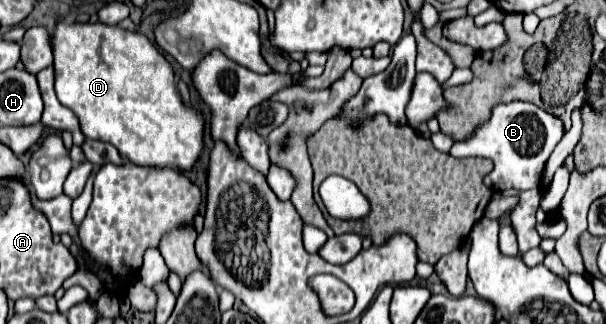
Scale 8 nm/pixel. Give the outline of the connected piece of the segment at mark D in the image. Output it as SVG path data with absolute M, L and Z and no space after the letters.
M58 21L52 31L52 47L56 95L60 103L76 113L84 137L112 143L122 159L138 167L172 167L188 171L198 163L204 151L204 113L182 101L172 65L146 35L104 23L66 25Z

